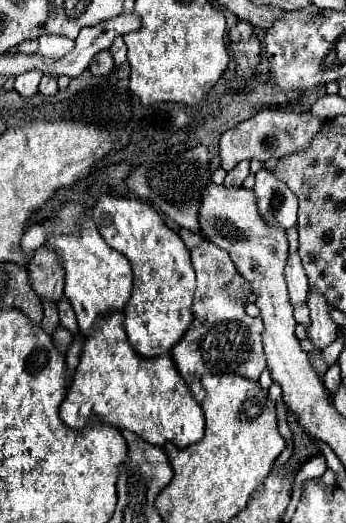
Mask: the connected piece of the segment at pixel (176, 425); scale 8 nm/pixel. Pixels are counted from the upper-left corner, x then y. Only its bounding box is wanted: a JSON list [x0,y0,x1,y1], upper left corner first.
[59,313,205,447]

